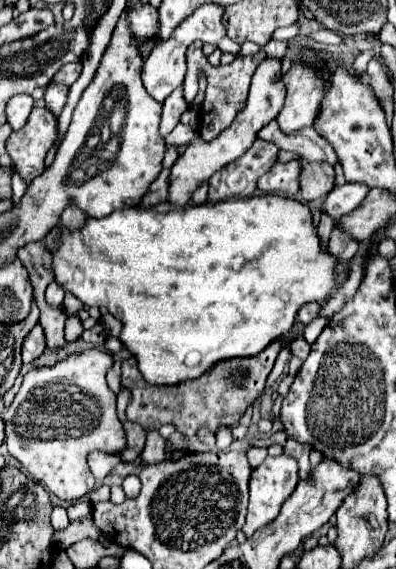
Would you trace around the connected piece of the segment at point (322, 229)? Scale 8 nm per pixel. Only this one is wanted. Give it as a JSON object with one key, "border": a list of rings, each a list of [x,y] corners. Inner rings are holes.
{"border":[[[323,213],[320,218],[320,222],[317,227],[317,232],[319,237],[321,237],[321,243],[323,243],[323,247],[327,247],[329,243],[329,237],[331,231],[334,227],[335,221],[327,214]]]}

